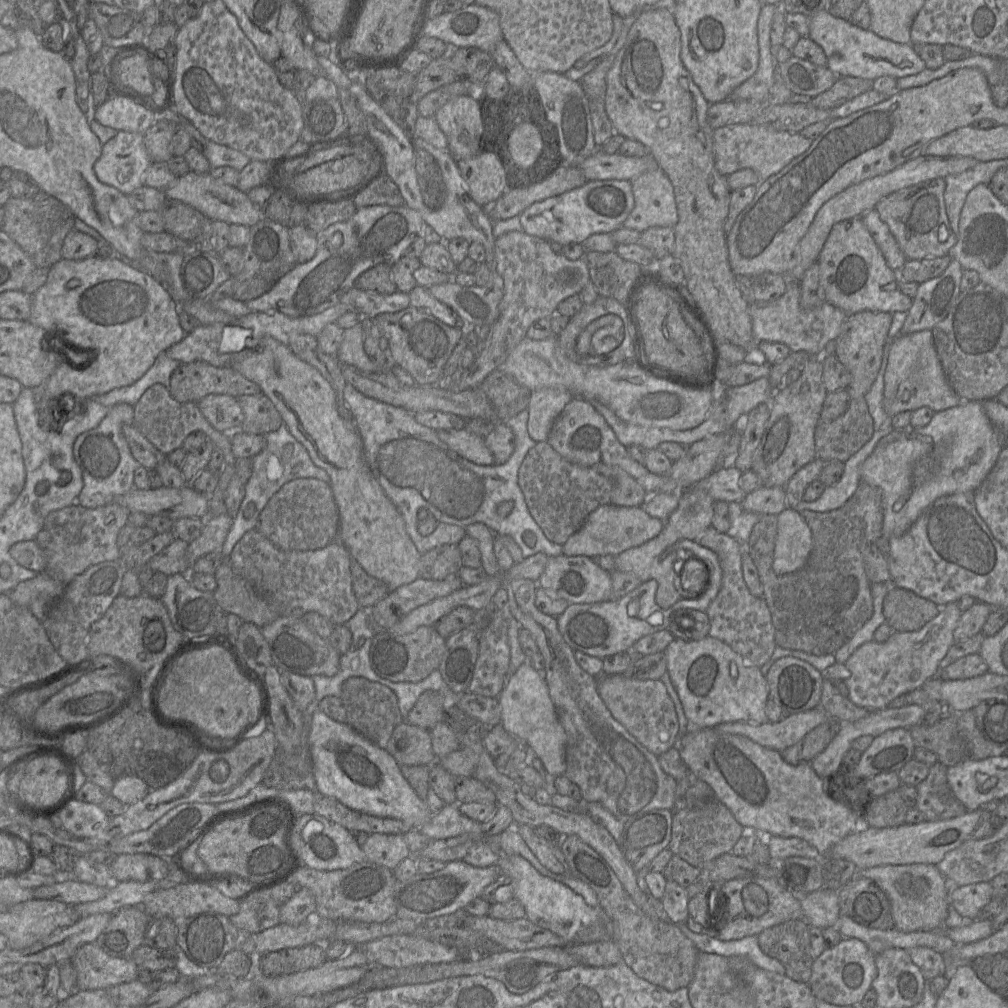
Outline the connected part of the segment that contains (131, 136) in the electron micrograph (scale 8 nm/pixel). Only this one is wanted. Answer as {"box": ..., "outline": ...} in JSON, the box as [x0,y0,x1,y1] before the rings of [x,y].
{"box":[94,131,152,196],"outline":[[[118,131],[115,137],[111,138],[102,146],[102,153],[94,164],[94,172],[100,182],[110,185],[128,196],[135,189],[144,185],[145,173],[151,163],[152,160],[150,159],[144,145],[143,134]]]}

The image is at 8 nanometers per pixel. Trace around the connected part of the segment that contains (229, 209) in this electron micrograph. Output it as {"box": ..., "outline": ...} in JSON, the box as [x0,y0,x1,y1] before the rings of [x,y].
{"box":[164,173,265,227],"outline":[[[189,173],[177,177],[177,179],[164,189],[168,200],[183,202],[201,212],[212,221],[224,221],[231,224],[239,224],[251,227],[265,218],[263,208],[254,204],[247,193],[235,186],[227,185],[217,180],[210,173]]]}

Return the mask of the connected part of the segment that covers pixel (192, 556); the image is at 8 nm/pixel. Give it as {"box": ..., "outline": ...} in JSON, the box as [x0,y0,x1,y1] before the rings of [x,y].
{"box":[187,512,233,565],"outline":[[[227,512],[205,519],[200,536],[189,543],[187,560],[189,565],[200,557],[213,551],[220,551],[233,523],[233,517]]]}

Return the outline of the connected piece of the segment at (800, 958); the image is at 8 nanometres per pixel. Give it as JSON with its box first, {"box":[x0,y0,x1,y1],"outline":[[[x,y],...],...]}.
{"box":[757,919,814,984],"outline":[[[803,919],[789,920],[767,928],[757,935],[762,952],[778,960],[784,966],[787,977],[805,984],[810,980],[814,961],[811,953],[809,927]]]}

